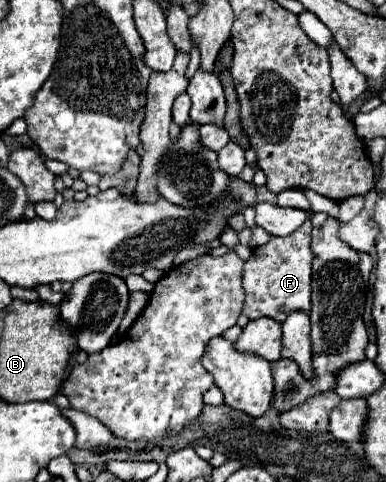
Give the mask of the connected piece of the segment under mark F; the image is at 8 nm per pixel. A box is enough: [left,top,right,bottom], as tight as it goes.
[243,221,311,321]

